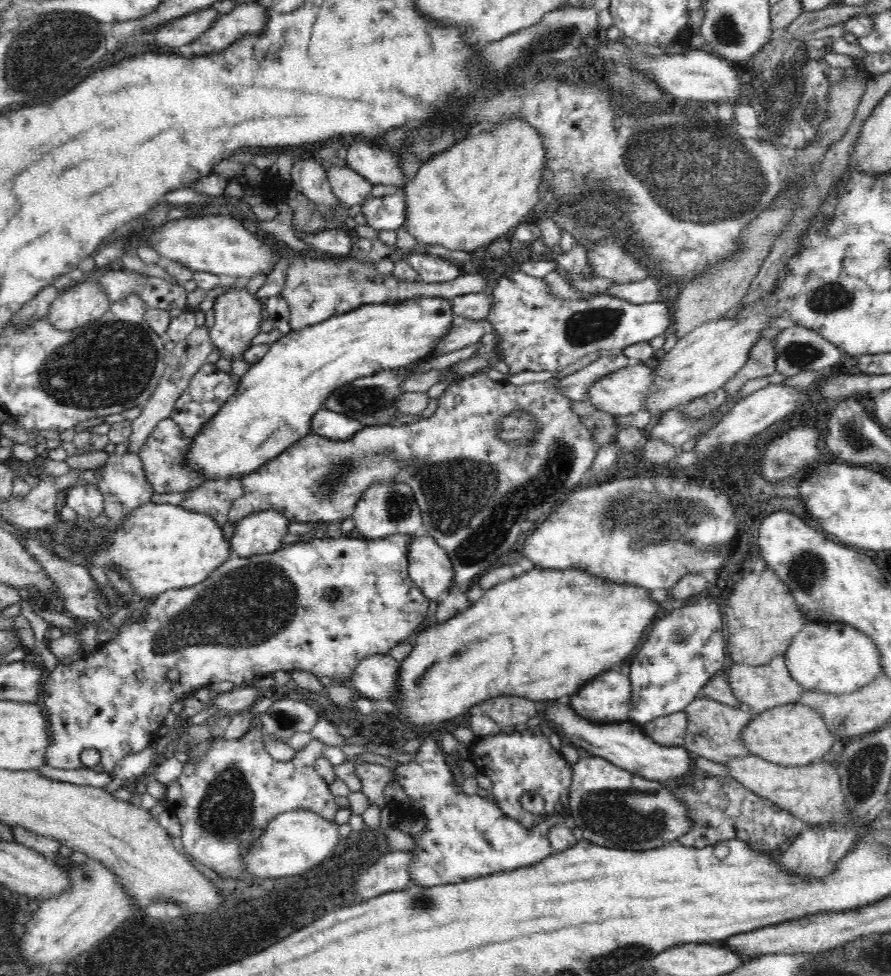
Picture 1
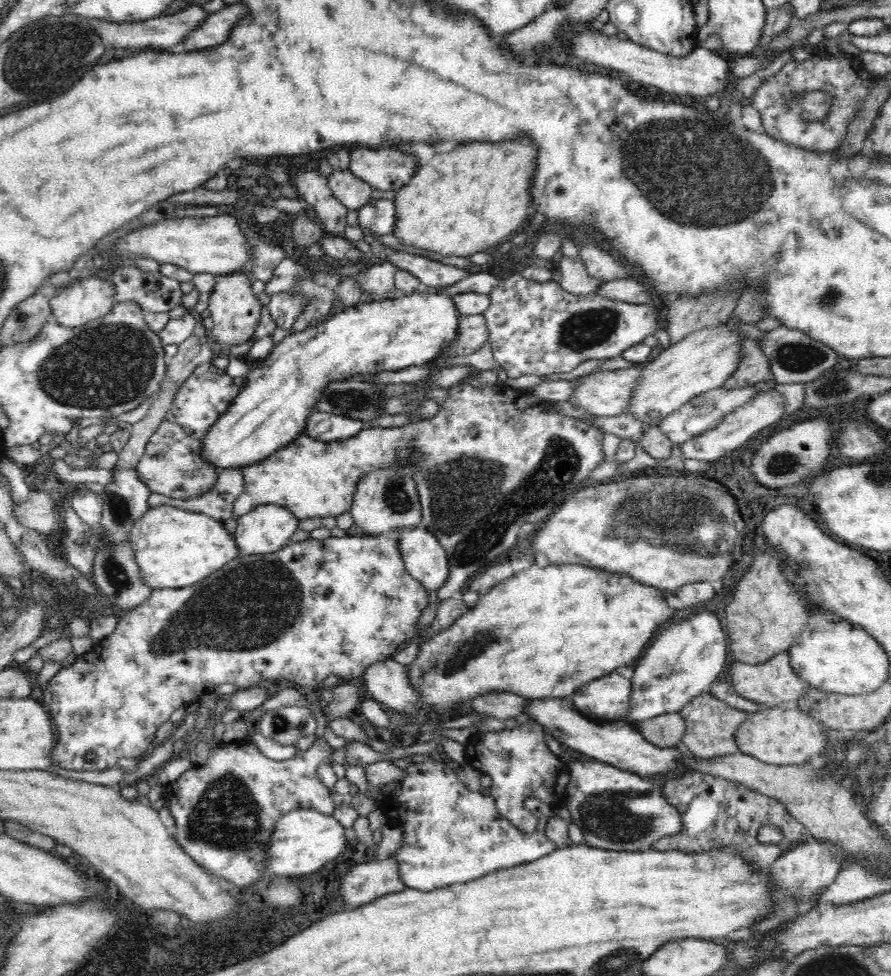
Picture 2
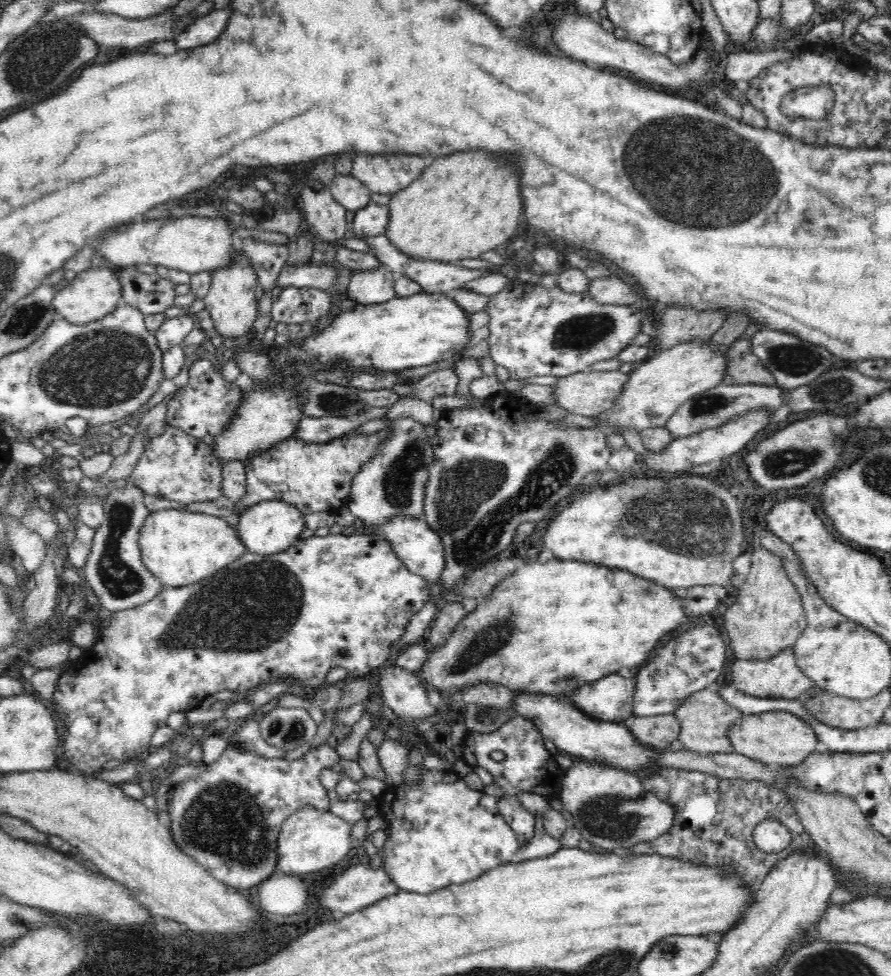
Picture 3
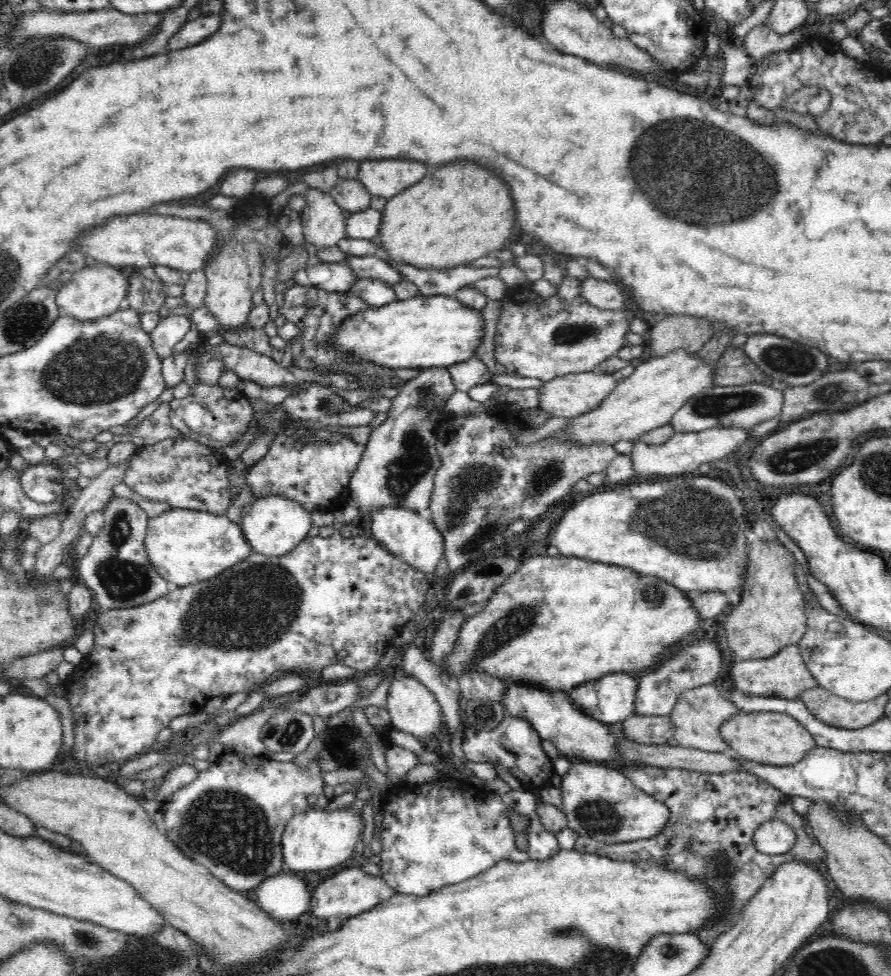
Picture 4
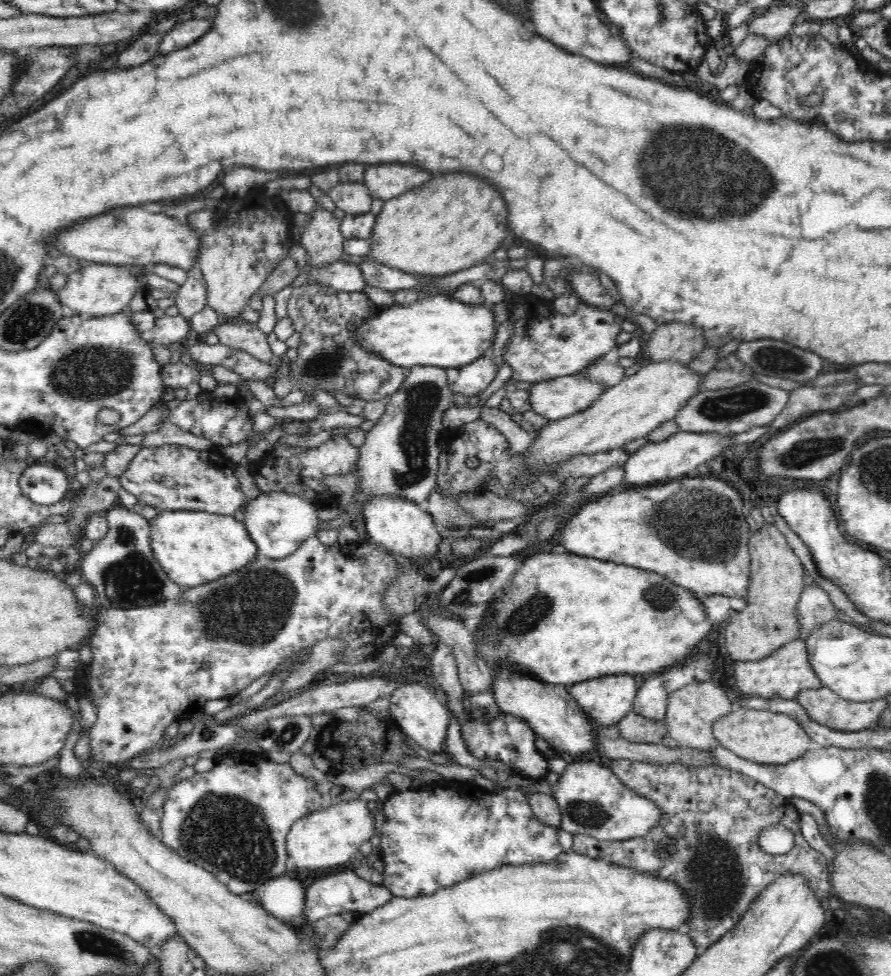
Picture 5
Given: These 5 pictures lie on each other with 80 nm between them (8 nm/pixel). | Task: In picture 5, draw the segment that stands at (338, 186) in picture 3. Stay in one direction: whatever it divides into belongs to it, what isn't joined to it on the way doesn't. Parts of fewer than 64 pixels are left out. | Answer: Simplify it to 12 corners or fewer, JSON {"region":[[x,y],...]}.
{"region":[[340,182],[327,195],[349,215],[368,214],[364,183]]}

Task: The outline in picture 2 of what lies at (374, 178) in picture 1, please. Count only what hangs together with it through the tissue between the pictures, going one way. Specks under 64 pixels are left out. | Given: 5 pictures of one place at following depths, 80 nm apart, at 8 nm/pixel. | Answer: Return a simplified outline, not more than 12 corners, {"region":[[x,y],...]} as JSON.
{"region":[[356,148],[349,169],[373,190],[404,189],[418,158]]}

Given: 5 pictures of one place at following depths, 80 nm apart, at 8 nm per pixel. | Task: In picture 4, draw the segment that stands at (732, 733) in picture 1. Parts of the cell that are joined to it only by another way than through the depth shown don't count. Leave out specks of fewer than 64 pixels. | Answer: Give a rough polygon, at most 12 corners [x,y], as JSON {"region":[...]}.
{"region":[[714,683],[683,690],[669,714],[683,747],[731,754],[722,723],[739,708]]}

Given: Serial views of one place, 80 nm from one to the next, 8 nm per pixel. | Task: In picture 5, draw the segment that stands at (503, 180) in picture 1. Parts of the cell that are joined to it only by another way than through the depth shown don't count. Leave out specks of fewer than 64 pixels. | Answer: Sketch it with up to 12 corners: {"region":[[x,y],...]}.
{"region":[[434,175],[385,201],[364,256],[419,276],[484,262],[509,230],[502,196]]}

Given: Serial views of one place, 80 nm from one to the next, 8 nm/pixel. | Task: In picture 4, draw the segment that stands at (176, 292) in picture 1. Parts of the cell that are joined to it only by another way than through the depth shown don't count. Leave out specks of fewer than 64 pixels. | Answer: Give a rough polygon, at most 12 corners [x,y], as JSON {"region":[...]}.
{"region":[[137,270],[128,277],[125,306],[157,312],[167,298],[164,283]]}

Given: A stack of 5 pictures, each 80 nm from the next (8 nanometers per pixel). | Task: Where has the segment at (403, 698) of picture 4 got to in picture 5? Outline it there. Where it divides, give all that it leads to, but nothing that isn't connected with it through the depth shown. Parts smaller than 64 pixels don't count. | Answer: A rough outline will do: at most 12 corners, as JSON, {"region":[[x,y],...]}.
{"region":[[400,683],[389,713],[430,754],[446,753],[449,714],[434,691]]}

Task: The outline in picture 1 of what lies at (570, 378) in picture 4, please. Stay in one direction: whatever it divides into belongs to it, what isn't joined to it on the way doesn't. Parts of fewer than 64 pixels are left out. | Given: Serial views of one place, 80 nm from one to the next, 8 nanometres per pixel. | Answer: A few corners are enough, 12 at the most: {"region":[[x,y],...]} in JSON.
{"region":[[629,364],[596,380],[585,400],[634,416],[654,388],[653,370]]}

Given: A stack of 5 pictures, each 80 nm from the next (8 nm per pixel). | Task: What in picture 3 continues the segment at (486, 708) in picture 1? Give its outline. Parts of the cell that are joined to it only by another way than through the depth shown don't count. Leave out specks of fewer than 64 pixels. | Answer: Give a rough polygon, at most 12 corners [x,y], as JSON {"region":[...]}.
{"region":[[494,682],[463,690],[467,704],[511,709],[513,692]]}

